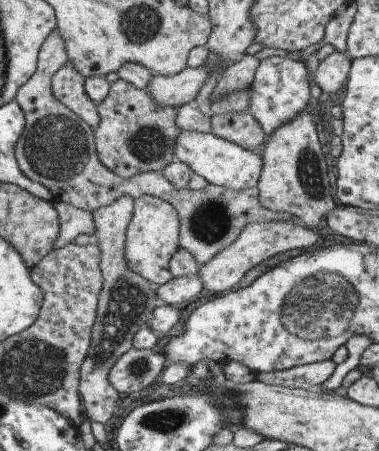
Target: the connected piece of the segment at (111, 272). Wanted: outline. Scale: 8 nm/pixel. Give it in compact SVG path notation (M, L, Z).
M118 196L111 204L94 210L93 240L100 248L99 268L102 274L102 289L98 294L96 319L92 324L92 334L87 354L80 366L78 396L82 404L83 417L89 422L104 424L111 418L113 408L119 405L121 395L109 384L107 375L110 366L127 350L131 349L133 335L138 328L145 326L150 312L164 304L154 293L155 287L143 280L126 265L123 249L126 226L132 217L133 200L130 196Z

